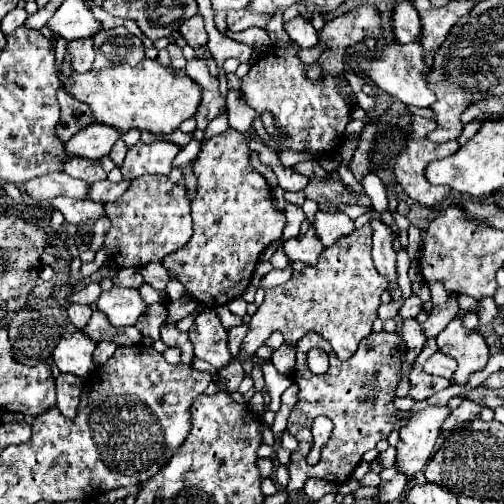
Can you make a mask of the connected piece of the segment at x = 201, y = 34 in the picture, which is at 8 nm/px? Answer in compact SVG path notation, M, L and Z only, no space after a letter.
M200 14L188 18L178 30L180 30L180 36L186 40L188 46L198 48L198 46L206 44L206 30L204 30L204 20Z

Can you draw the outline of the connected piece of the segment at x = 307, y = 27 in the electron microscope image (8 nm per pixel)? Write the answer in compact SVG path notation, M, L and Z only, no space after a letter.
M296 16L294 20L286 22L284 28L286 28L286 32L290 34L290 38L292 38L298 46L302 46L302 48L310 48L310 46L314 46L314 44L318 42L318 32L314 30L312 24L304 22L302 16Z

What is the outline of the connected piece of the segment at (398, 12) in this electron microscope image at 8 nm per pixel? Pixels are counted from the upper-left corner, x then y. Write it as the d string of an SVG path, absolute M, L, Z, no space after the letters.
M396 2L392 8L392 32L402 44L418 42L420 38L420 18L410 2Z

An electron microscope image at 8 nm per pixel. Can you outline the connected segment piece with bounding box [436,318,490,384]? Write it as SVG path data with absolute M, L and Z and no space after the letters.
M452 320L440 334L438 334L438 348L446 356L454 358L458 368L454 372L456 384L468 384L468 376L478 372L488 362L488 346L484 338L476 330L468 330L462 326L462 320Z

